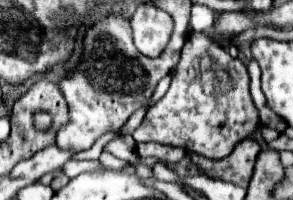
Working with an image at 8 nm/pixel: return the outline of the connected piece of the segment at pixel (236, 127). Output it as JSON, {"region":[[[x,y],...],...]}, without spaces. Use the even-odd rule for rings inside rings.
{"region":[[[194,32],[186,40],[182,48],[180,62],[176,66],[176,74],[172,84],[162,100],[158,100],[152,108],[148,108],[142,124],[134,130],[132,138],[136,142],[158,142],[166,146],[180,146],[188,152],[200,154],[210,160],[226,158],[232,148],[242,142],[248,134],[254,132],[258,124],[258,110],[250,96],[250,74],[246,64],[240,58],[232,58],[222,44],[218,44],[208,32]]]}

